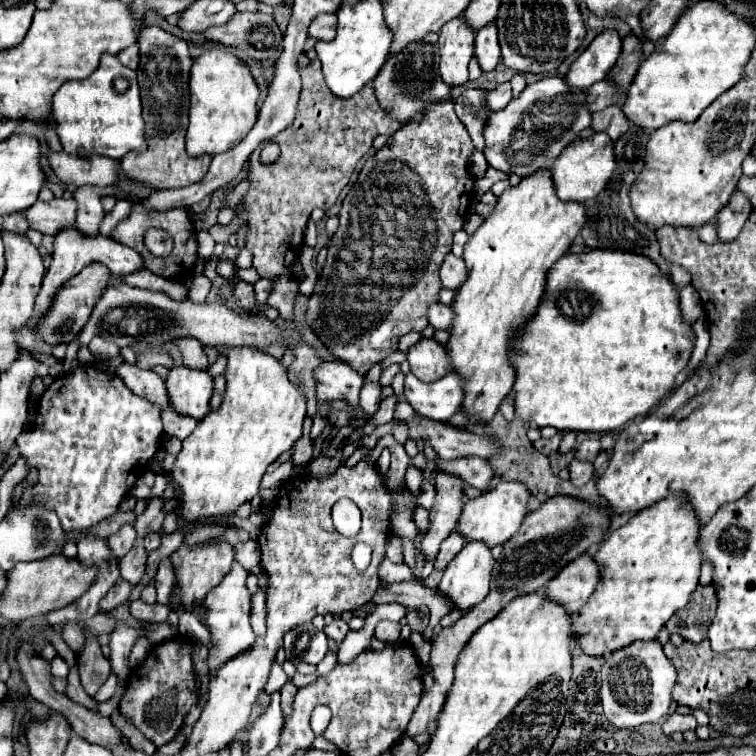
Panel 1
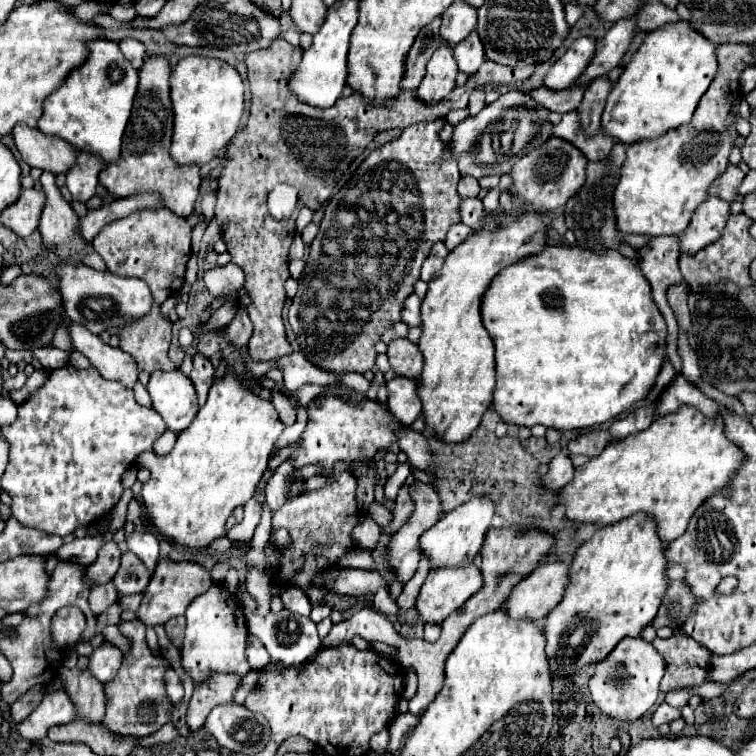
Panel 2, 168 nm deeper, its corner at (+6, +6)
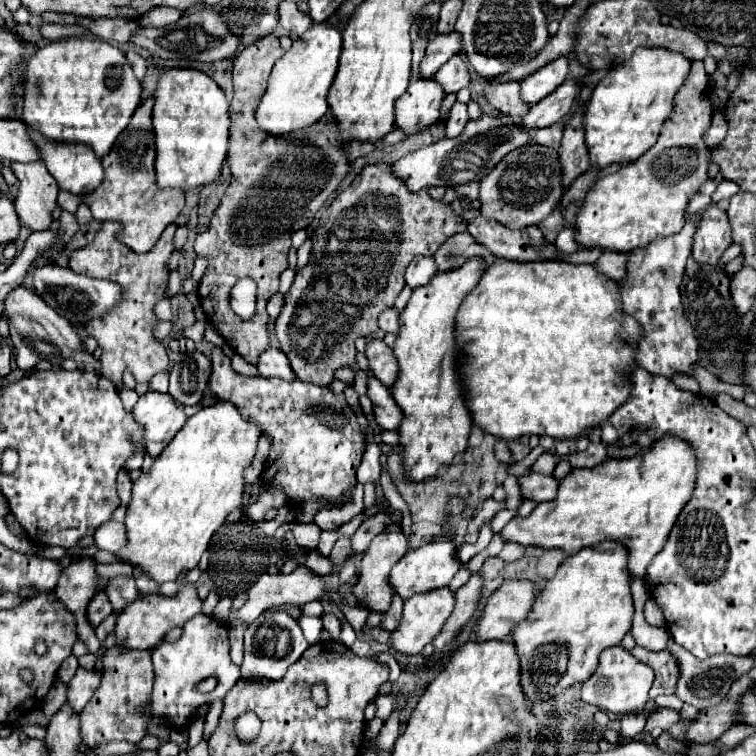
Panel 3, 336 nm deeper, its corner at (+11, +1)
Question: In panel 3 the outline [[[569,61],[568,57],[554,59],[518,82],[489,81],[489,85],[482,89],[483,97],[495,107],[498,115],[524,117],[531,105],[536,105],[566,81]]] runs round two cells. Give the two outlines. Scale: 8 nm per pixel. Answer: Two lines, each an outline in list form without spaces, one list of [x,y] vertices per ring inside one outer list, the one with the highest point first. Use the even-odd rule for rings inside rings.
[[[559,57],[534,73],[528,74],[527,77],[523,76],[521,81],[518,81],[522,104],[536,105],[562,85],[567,78],[569,61],[568,57]]]
[[[505,80],[504,82],[489,81],[487,87],[482,89],[483,97],[491,107],[495,107],[498,115],[524,117],[530,109],[529,105],[522,104],[518,82]]]

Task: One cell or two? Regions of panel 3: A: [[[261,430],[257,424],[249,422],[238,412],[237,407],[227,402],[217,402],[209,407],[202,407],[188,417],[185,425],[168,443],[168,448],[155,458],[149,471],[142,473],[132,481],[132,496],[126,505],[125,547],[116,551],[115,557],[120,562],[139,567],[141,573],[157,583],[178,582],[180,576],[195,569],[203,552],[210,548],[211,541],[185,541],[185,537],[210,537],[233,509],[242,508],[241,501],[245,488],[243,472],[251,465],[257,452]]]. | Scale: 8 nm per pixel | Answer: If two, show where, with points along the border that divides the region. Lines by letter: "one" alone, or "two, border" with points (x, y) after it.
A: one

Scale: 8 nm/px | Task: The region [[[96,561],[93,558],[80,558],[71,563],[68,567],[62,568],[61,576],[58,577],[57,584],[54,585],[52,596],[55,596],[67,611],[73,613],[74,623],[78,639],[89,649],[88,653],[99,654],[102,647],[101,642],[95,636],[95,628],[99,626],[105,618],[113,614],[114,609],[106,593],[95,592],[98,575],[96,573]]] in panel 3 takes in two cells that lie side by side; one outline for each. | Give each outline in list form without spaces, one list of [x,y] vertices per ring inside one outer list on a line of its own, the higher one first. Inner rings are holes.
[[[80,558],[62,568],[51,595],[55,596],[67,611],[73,613],[77,637],[85,643],[88,653],[99,654],[102,650],[101,642],[86,617],[88,603],[96,594],[98,575],[95,566],[96,561],[93,558]]]
[[[97,592],[88,603],[86,617],[89,624],[97,628],[97,626],[99,626],[105,618],[110,617],[113,612],[114,609],[107,594]]]

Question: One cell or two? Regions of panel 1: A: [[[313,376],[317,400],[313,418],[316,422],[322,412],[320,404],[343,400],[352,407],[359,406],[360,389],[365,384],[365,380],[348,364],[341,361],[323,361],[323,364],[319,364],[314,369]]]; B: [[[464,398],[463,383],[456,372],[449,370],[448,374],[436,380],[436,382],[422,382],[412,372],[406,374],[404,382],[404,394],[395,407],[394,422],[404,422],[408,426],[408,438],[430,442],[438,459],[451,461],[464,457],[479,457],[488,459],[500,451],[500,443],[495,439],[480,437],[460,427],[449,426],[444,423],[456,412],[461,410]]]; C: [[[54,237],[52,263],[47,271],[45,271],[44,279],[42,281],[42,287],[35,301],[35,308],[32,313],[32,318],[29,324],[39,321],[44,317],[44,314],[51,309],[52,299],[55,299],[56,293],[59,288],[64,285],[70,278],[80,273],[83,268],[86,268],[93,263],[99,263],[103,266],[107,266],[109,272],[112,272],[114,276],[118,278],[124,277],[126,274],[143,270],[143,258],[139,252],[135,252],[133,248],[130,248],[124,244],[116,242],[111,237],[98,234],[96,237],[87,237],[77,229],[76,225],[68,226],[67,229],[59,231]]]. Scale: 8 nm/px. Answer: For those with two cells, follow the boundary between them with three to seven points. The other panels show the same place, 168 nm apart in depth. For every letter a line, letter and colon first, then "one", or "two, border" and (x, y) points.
A: one
B: two, border (402, 398), (420, 415), (443, 421)
C: one

